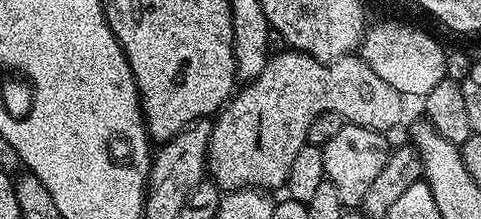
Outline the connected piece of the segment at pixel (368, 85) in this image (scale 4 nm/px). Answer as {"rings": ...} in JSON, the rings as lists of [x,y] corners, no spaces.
{"rings":[[[286,50],[277,55],[270,55],[260,66],[258,75],[243,88],[245,89],[242,92],[240,89],[229,103],[216,113],[209,139],[207,172],[213,183],[222,190],[270,190],[269,188],[280,189],[284,186],[291,165],[295,163],[295,157],[299,150],[303,150],[311,125],[324,112],[334,112],[341,115],[345,122],[385,134],[388,133],[388,128],[393,128],[400,122],[406,104],[399,90],[383,82],[383,78],[379,78],[379,74],[375,74],[375,70],[371,70],[371,66],[367,66],[367,62],[357,54],[340,56],[338,60],[326,62],[308,56],[305,52]]]}

